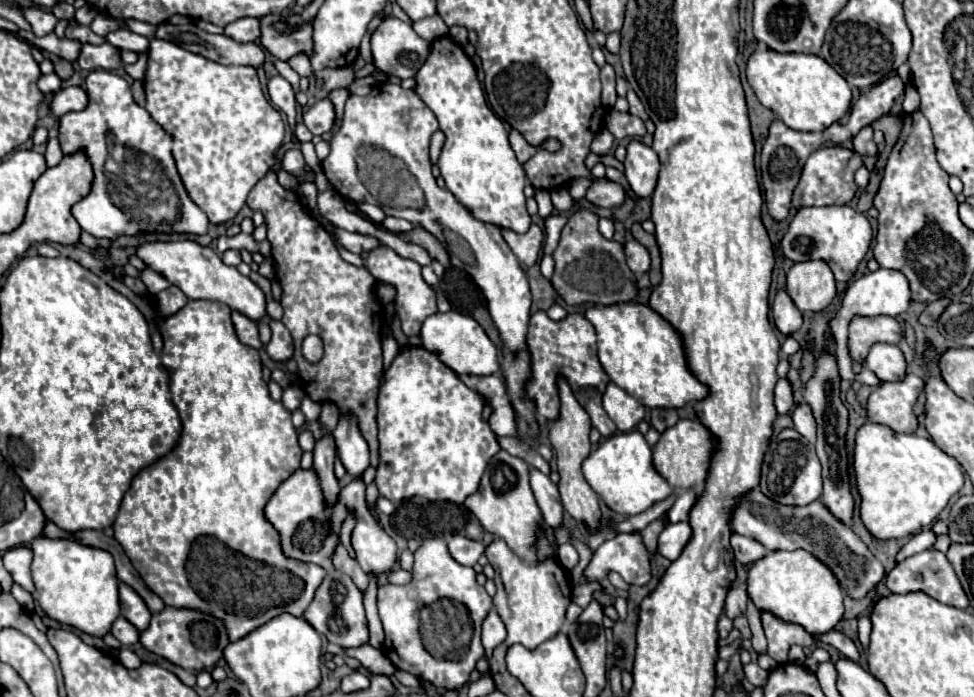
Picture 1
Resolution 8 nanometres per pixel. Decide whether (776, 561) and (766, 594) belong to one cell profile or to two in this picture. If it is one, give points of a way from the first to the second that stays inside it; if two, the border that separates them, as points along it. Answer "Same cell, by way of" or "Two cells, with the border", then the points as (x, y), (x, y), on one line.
Same cell, by way of (773, 578)

